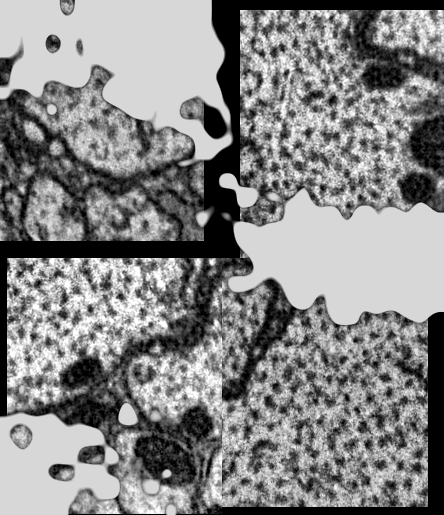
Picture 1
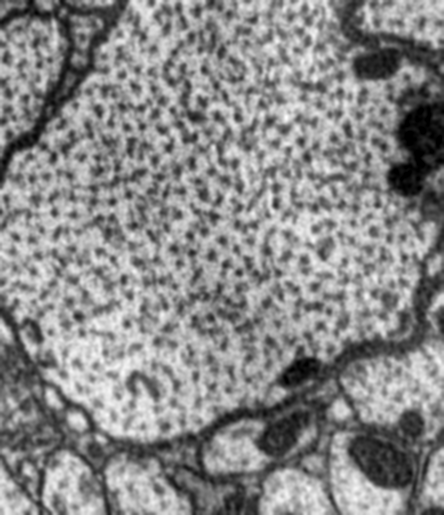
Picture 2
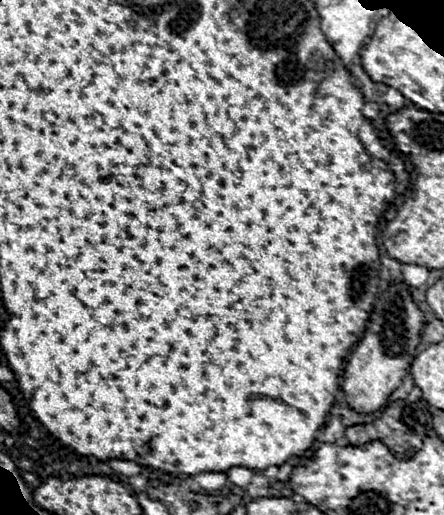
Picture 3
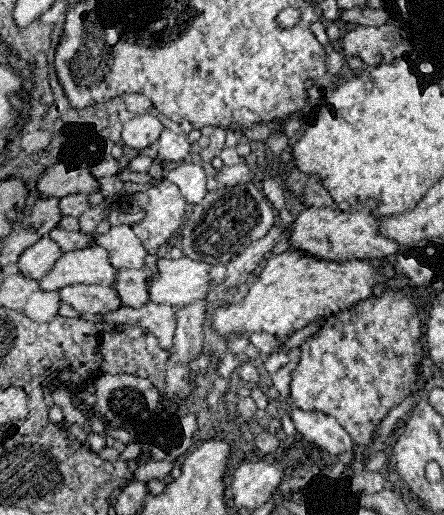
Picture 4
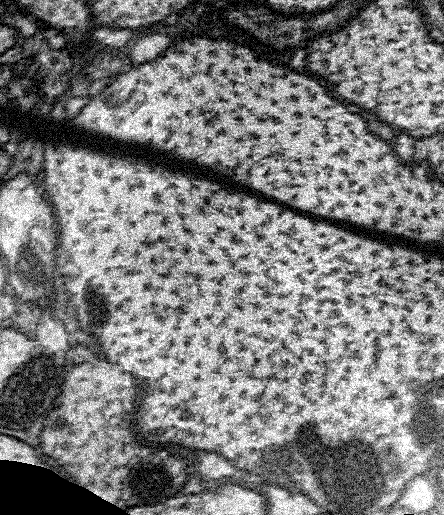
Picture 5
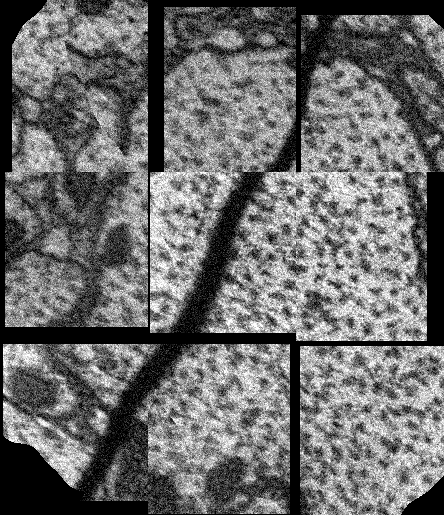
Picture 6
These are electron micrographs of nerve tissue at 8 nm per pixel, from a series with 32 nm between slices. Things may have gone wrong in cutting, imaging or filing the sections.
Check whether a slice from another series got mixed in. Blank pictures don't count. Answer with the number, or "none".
4

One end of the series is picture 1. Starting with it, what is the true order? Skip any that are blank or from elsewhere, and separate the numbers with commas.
1, 3, 2, 6, 5

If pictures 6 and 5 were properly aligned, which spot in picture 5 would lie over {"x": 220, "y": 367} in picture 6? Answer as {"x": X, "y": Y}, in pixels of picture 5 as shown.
{"x": 330, "y": 321}

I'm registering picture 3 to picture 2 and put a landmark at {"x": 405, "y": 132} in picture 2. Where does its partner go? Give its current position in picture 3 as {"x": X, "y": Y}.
{"x": 256, "y": 38}

